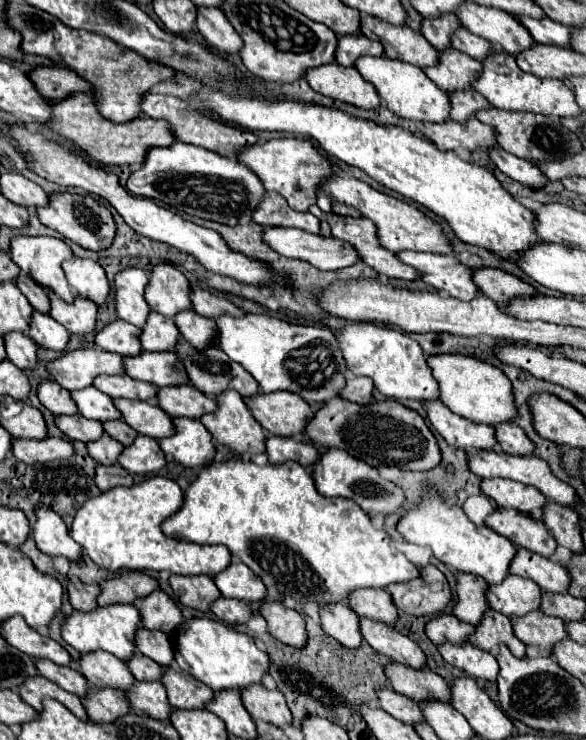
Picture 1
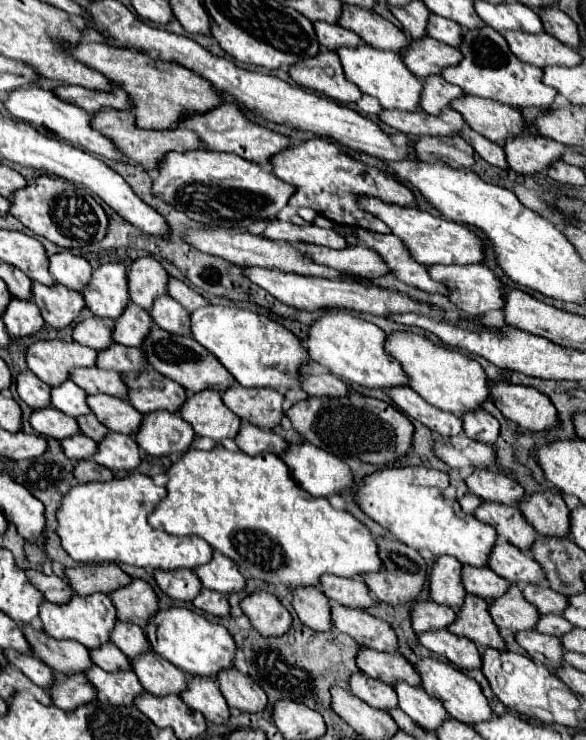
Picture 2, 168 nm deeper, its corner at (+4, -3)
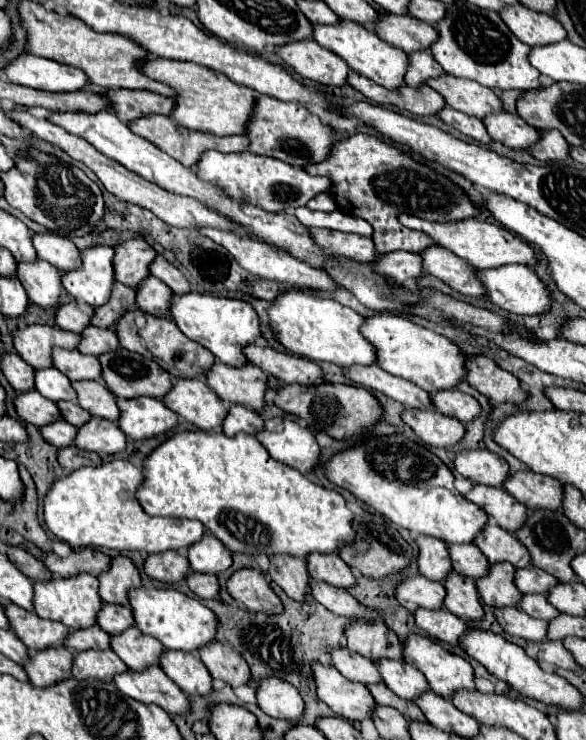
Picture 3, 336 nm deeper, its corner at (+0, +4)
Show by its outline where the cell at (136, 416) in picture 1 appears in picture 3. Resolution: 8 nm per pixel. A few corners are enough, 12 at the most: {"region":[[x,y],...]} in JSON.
{"region":[[97,380],[73,382],[79,406],[91,416],[117,422],[121,410]]}

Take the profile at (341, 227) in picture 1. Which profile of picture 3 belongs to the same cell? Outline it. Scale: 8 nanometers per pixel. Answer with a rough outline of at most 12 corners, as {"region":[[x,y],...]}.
{"region":[[431,244],[419,252],[431,274],[465,296],[483,296],[473,268]]}

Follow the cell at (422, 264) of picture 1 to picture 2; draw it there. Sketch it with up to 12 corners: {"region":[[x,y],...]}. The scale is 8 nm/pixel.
{"region":[[433,265],[429,275],[469,317],[503,309],[487,265]]}

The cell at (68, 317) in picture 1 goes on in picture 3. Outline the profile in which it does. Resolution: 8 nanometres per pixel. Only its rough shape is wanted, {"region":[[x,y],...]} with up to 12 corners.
{"region":[[49,262],[19,264],[17,278],[33,304],[57,308],[65,290]]}

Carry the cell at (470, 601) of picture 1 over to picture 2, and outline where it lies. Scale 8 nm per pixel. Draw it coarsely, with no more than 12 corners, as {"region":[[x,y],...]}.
{"region":[[435,559],[429,575],[433,601],[461,607],[461,563]]}

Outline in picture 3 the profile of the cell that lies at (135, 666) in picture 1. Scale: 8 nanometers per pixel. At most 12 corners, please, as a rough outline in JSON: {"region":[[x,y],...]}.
{"region":[[101,628],[71,632],[65,646],[109,650],[111,636]]}

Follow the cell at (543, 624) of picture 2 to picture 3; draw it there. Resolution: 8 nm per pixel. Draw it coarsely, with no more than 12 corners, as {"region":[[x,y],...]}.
{"region":[[527,596],[519,608],[529,616],[547,620],[561,614],[547,596]]}

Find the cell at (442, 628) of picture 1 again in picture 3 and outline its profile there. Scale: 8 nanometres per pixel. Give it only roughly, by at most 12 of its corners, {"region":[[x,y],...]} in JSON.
{"region":[[407,578],[397,586],[397,600],[409,612],[441,610],[445,586]]}

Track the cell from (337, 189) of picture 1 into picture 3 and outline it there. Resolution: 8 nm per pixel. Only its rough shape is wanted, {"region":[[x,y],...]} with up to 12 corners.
{"region":[[401,214],[403,226],[479,270],[535,262],[507,228]]}

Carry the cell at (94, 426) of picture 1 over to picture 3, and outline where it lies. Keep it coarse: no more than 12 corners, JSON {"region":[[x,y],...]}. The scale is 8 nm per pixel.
{"region":[[37,390],[15,398],[17,414],[37,428],[63,420]]}

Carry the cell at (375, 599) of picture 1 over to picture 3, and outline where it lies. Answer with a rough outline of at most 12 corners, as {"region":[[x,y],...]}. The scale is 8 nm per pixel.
{"region":[[309,556],[313,580],[337,588],[357,584],[341,556]]}

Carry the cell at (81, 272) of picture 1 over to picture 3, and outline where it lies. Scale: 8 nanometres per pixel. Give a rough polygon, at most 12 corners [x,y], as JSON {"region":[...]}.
{"region":[[33,234],[37,256],[61,272],[81,268],[79,248],[57,234]]}

